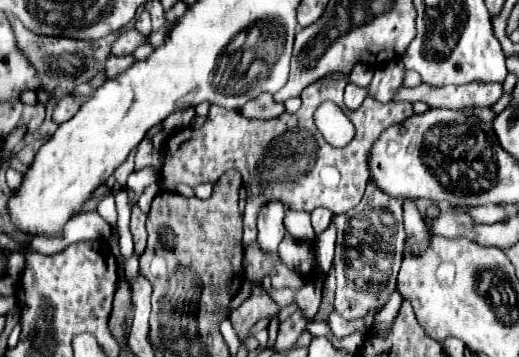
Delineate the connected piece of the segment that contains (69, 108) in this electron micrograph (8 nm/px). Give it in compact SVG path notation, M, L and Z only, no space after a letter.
M73 95L61 97L61 99L57 101L55 109L53 109L53 121L55 121L55 123L65 123L65 121L69 121L69 119L77 113L79 107L81 107L79 97L73 97Z

